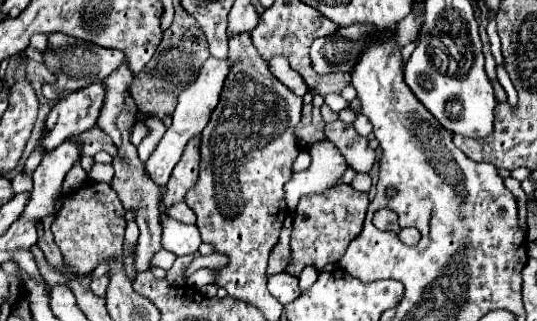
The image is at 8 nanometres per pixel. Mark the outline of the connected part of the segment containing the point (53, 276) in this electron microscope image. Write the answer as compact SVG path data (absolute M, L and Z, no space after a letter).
M33 247L33 255L35 255L35 261L37 261L39 273L41 273L41 277L47 281L47 285L65 285L65 283L67 283L65 275L59 275L59 271L55 271L55 269L45 261L41 249Z

